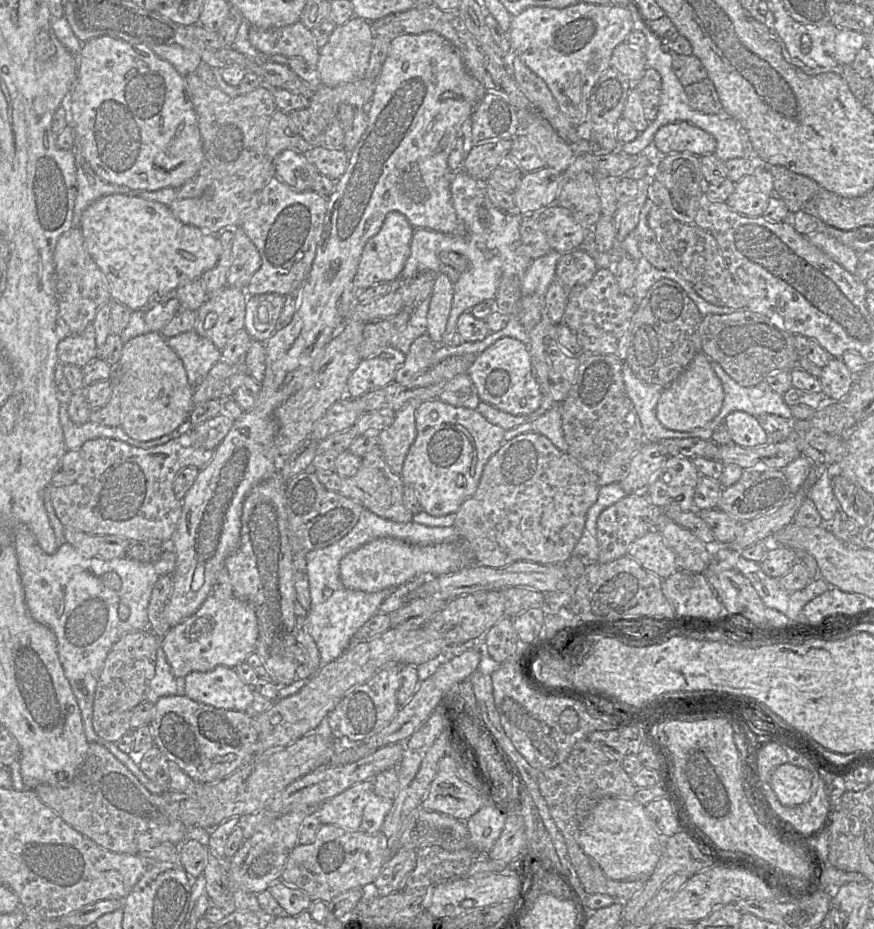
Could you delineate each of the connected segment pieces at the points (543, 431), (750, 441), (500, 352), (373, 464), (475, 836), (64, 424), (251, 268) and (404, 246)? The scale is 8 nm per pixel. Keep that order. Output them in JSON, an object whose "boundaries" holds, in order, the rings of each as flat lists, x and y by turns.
{"boundaries":[[[559,404,541,417,505,432,505,442,525,433,538,433,548,438,560,451,567,453,568,445,562,431]],[[735,411,724,420,732,443,741,447,763,446,769,442,769,432,760,420,749,413]],[[503,337,478,355,467,374,482,402,514,416,533,414,541,405,542,395,533,375,528,347,512,337]],[[377,445,364,457,358,471,351,477,343,478,335,472,314,471,320,483,327,489,360,503,364,509,379,517,394,522,408,523,413,521,413,514,403,502,405,484,400,475,395,474,387,465,383,453]],[[488,801,465,821,471,841,480,854,488,855,500,837,505,822,505,812,495,803]],[[60,405,59,420,67,451,79,450,85,442,98,438,120,440,137,448,151,448,181,436,180,430,180,432,175,431,154,440,140,442,129,437,121,427,102,426,91,421,77,425,71,421,67,405]],[[241,226,226,229,233,229,231,246,232,263,227,274,227,285,232,288,245,290,250,279,261,266,261,257,256,246,249,239]],[[400,212,387,214,380,231,364,246,354,278,354,286,359,290,379,282,398,280,411,253,411,241,415,228]]]}

